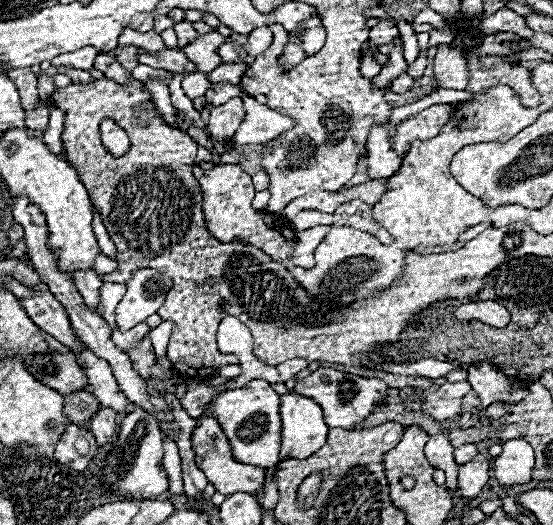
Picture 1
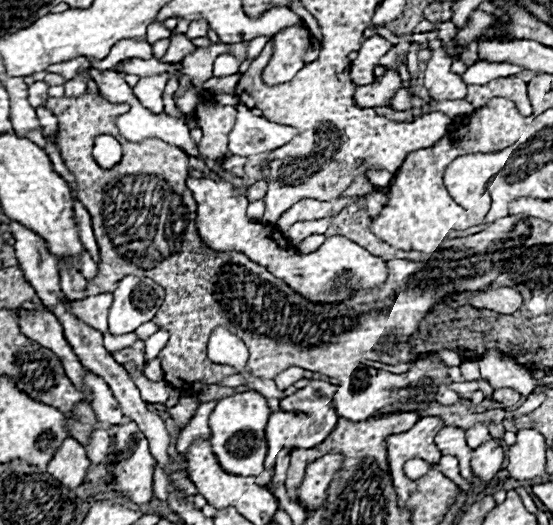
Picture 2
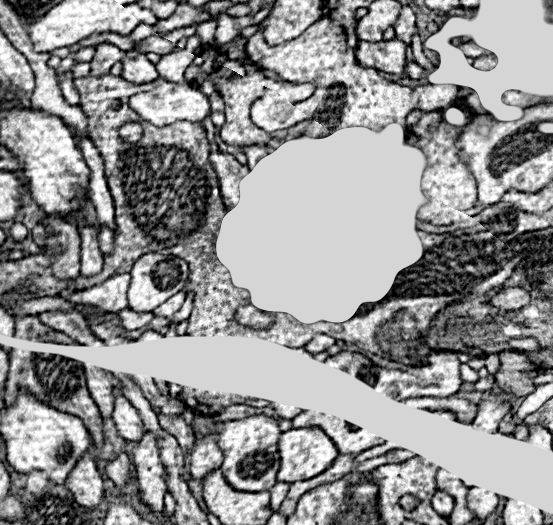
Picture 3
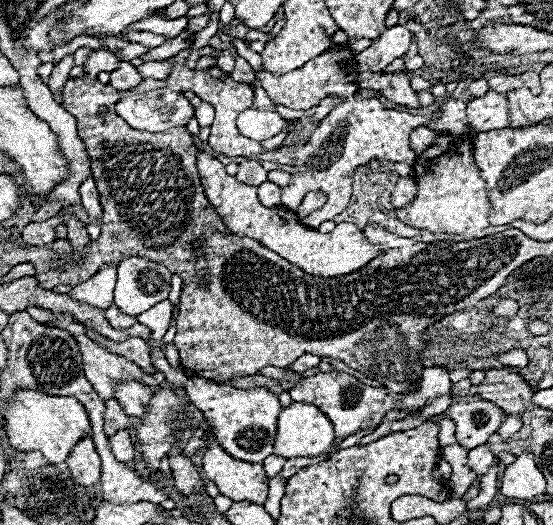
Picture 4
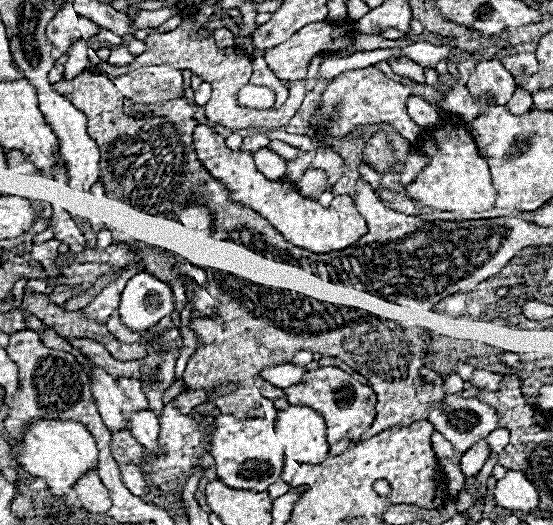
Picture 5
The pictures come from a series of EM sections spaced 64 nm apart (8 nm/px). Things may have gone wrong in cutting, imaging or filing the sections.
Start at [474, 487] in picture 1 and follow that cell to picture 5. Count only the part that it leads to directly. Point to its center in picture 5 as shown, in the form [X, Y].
[472, 462]

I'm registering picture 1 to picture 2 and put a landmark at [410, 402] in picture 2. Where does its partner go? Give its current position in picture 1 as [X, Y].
[401, 414]

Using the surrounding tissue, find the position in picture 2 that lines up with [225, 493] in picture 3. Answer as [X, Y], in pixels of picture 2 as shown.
[213, 473]

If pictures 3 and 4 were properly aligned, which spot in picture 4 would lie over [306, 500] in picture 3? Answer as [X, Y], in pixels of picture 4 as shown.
[300, 479]

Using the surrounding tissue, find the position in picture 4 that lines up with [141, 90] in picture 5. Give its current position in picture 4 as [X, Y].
[145, 112]

